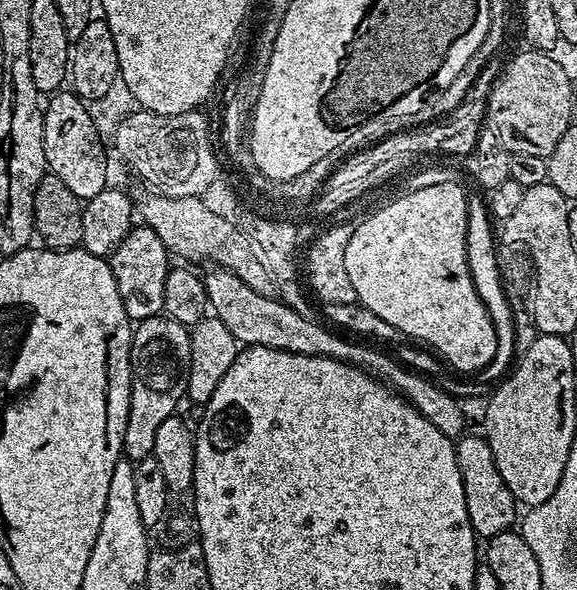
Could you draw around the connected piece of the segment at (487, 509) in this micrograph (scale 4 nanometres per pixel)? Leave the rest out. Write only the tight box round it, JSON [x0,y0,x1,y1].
[455,433,518,541]

